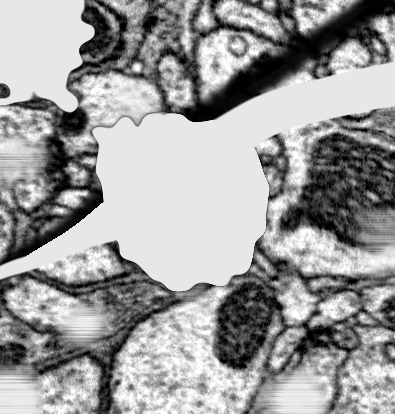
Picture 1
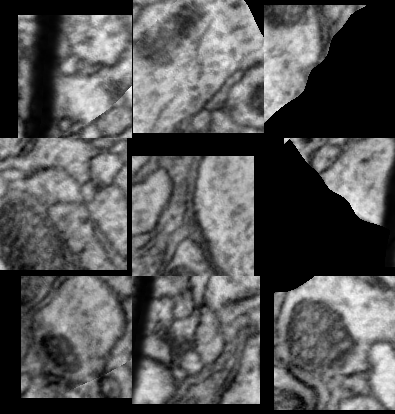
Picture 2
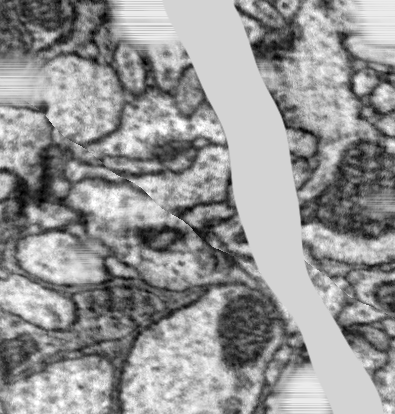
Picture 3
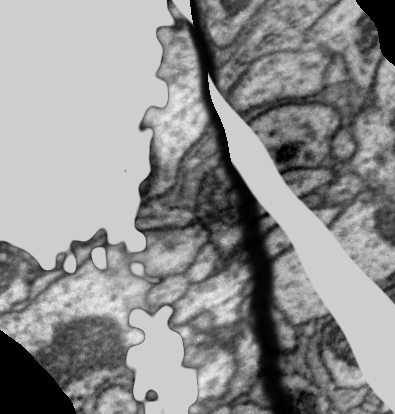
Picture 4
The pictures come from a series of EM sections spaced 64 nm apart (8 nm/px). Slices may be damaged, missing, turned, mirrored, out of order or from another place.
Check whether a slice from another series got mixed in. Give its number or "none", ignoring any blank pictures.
none

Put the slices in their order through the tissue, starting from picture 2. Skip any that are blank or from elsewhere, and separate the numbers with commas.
2, 4, 1, 3

